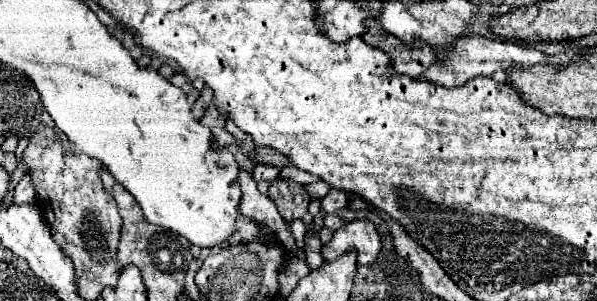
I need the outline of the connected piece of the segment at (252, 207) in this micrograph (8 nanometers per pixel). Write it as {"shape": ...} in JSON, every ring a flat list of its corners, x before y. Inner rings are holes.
{"shape":[[247,170,239,172,239,182,241,182,241,192,243,192,243,200,241,200,241,214,255,220,255,222,263,222,267,224,277,240,283,244,285,250,291,250,293,256,297,256,297,246,295,246,295,238,291,236,289,226,283,222,281,214,277,212,277,206,271,202,269,196,261,194,257,190,257,182,251,180]]}

